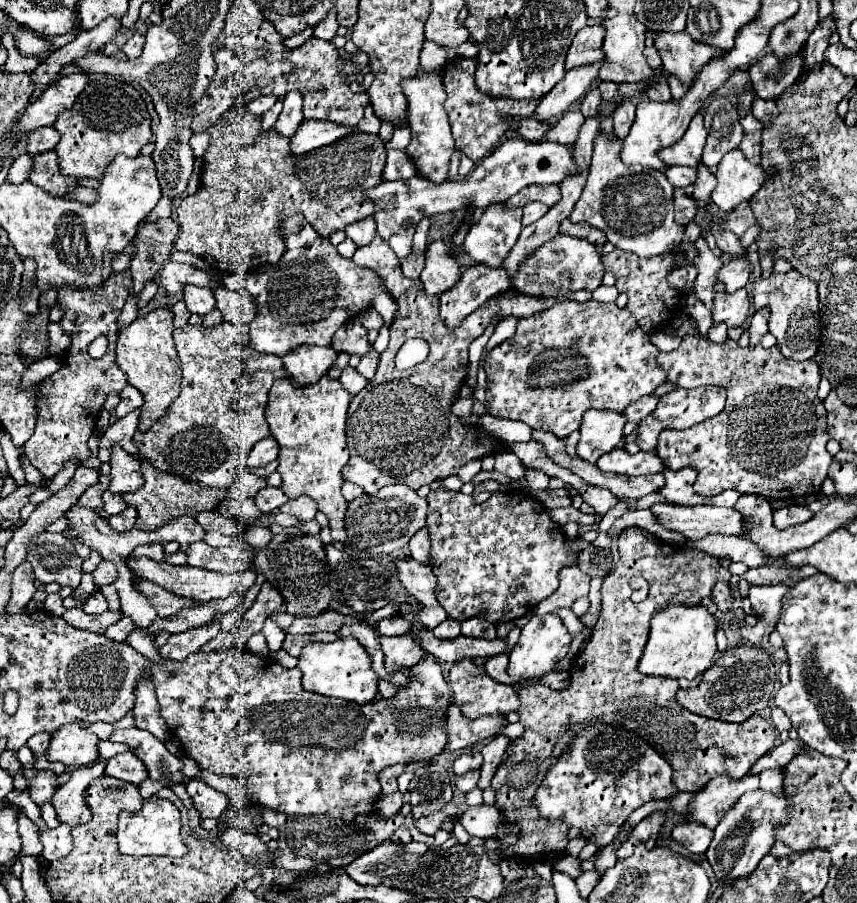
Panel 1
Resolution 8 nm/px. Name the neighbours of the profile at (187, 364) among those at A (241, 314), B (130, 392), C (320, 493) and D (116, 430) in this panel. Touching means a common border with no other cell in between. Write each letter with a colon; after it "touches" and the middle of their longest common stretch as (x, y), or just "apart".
A: touches (234, 323)
B: apart
C: touches (267, 402)
D: touches (134, 442)

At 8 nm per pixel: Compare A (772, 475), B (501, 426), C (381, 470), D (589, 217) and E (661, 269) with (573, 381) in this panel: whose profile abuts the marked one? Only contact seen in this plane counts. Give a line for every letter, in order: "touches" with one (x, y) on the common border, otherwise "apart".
A: touches (660, 367)
B: touches (512, 419)
C: touches (541, 310)
D: apart
E: touches (636, 320)

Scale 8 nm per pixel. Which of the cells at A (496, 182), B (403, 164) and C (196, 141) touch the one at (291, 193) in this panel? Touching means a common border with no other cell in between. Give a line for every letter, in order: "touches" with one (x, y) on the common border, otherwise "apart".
A: touches (371, 198)
B: touches (384, 165)
C: touches (208, 143)

